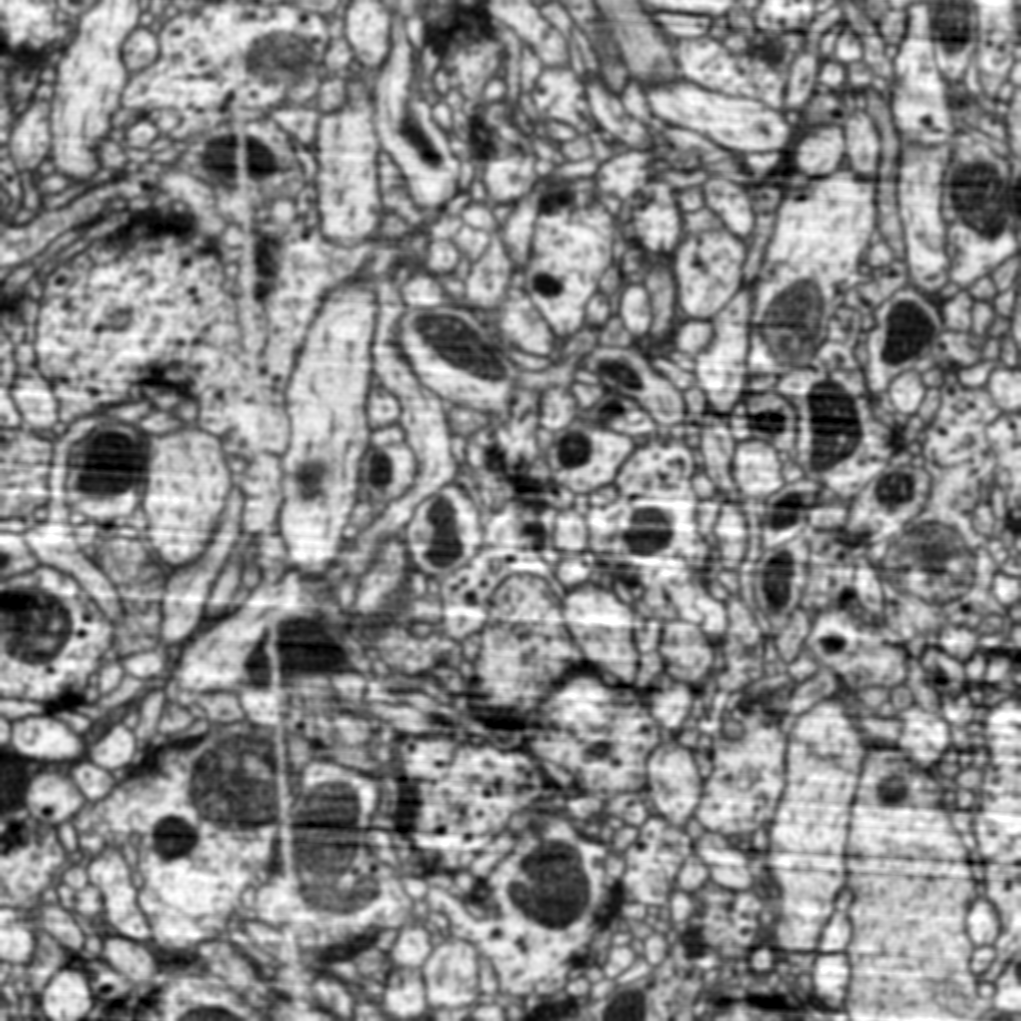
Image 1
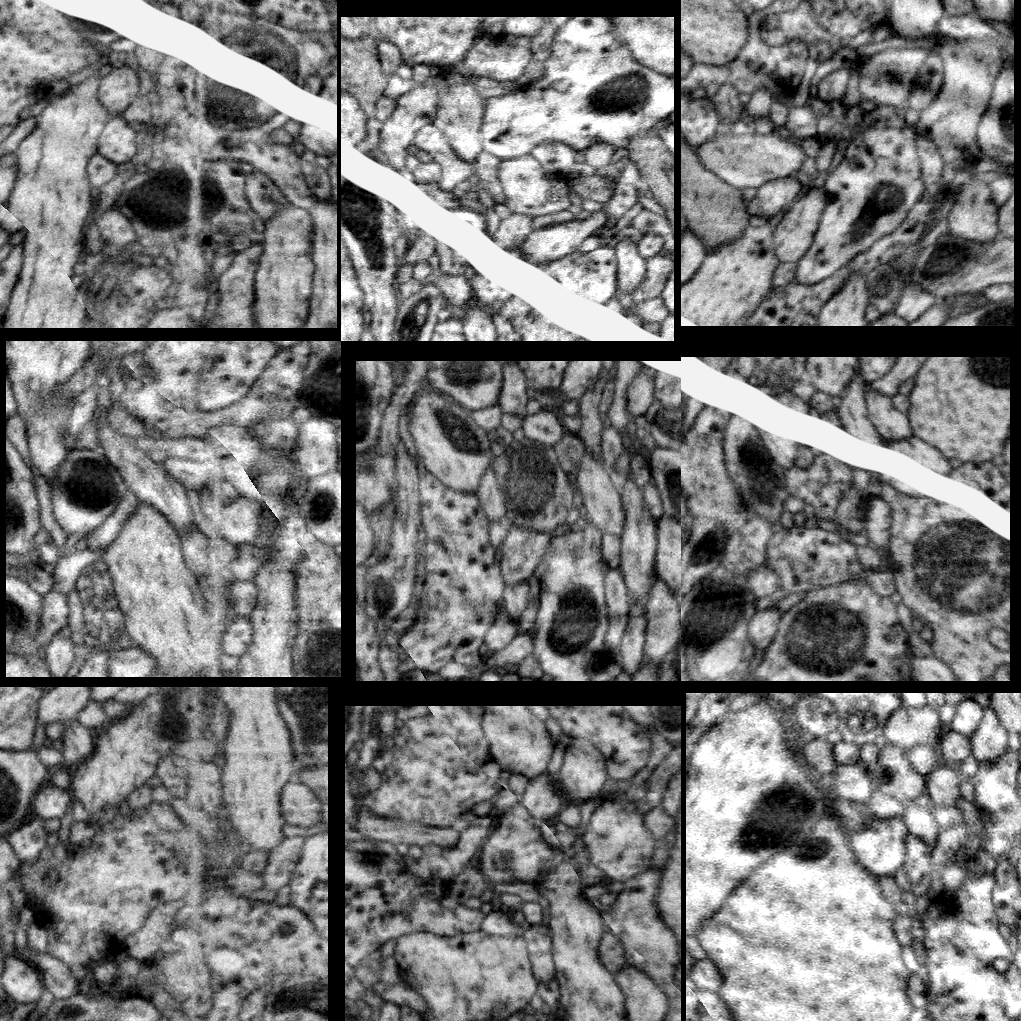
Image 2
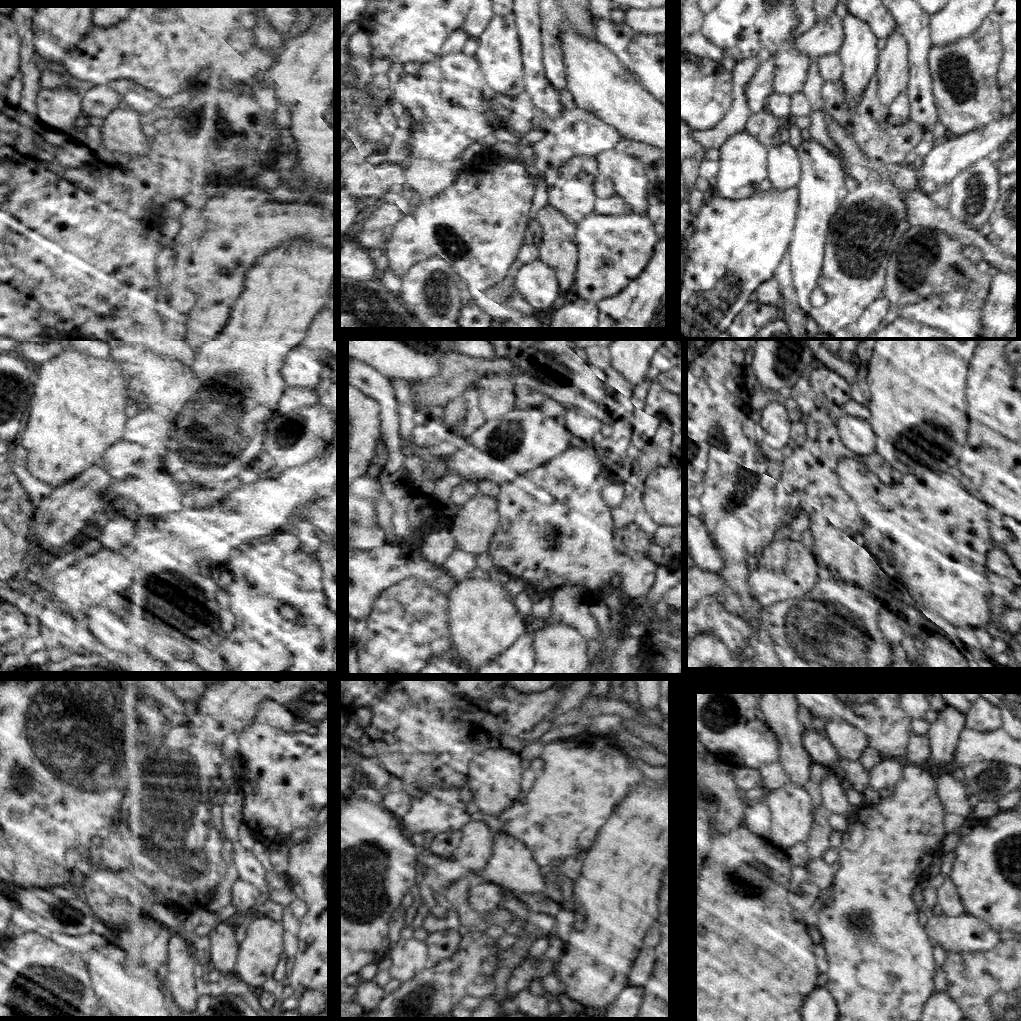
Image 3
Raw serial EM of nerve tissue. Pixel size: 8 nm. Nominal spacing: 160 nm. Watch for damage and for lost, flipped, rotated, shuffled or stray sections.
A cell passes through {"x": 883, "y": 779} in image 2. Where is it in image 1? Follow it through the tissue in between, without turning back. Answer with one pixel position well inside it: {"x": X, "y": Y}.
{"x": 948, "y": 675}

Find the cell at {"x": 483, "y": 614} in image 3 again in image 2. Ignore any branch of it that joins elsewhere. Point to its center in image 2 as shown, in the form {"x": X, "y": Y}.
{"x": 521, "y": 744}

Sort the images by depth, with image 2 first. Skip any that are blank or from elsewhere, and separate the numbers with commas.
2, 1, 3

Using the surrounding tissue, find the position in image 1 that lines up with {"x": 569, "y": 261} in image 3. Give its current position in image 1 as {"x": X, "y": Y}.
{"x": 662, "y": 276}

